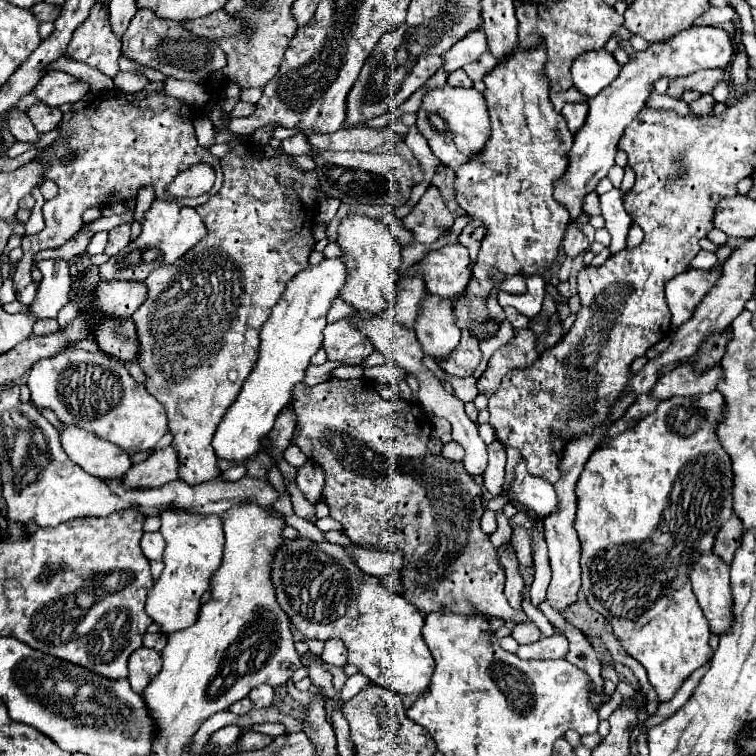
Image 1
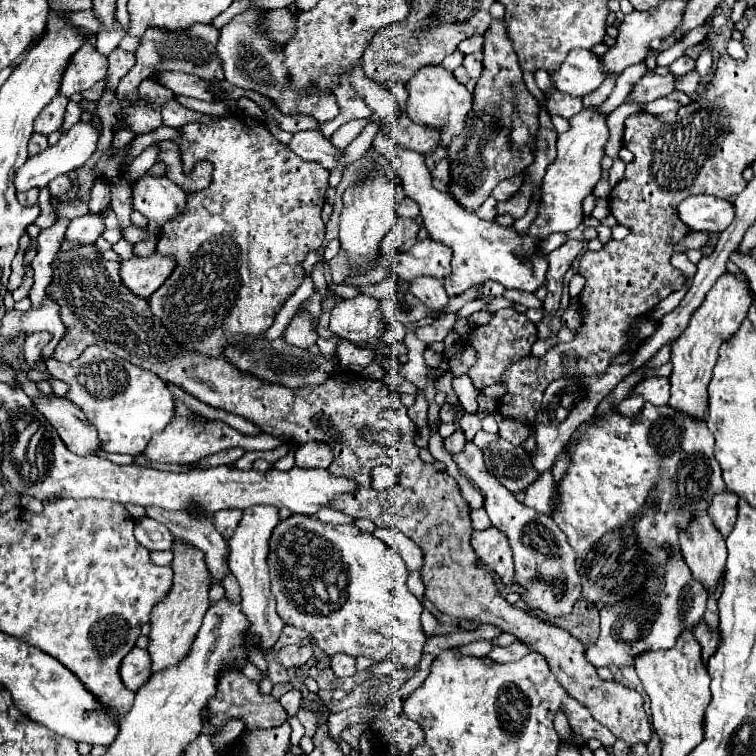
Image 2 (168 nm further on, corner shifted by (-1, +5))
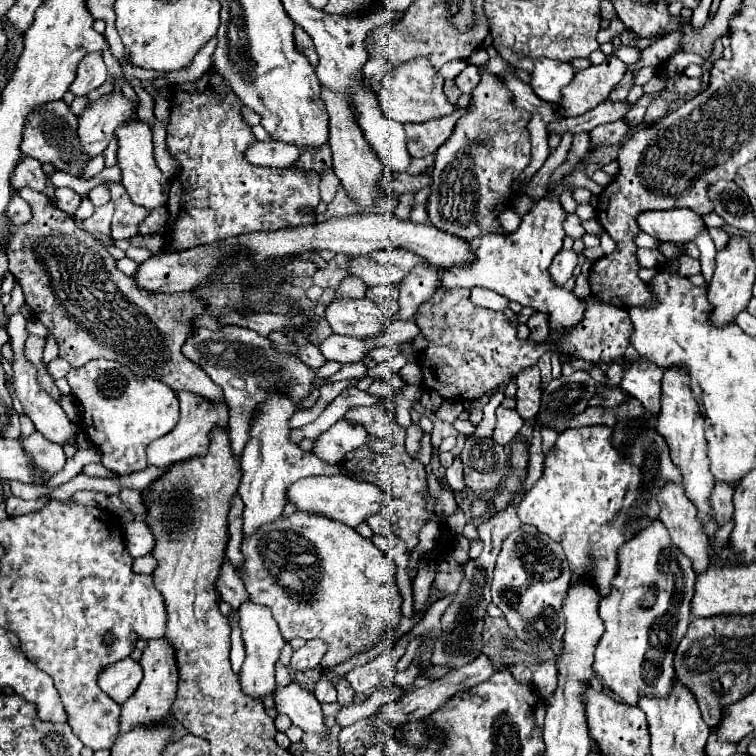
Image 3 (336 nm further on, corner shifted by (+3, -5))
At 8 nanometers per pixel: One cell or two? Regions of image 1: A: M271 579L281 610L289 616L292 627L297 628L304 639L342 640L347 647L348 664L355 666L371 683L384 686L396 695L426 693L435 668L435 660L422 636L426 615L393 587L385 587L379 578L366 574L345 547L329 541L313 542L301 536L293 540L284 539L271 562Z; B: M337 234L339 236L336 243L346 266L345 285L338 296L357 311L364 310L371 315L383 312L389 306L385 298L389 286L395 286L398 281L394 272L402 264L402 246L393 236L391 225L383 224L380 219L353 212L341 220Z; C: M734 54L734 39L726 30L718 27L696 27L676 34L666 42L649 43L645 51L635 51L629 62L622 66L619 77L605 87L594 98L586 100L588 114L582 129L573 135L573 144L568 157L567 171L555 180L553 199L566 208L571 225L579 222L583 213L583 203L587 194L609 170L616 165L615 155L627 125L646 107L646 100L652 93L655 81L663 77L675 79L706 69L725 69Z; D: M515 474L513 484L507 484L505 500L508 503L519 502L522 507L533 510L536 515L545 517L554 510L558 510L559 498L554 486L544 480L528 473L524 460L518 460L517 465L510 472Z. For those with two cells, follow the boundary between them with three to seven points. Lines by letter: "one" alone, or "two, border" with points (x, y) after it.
A: one
B: one
C: one
D: one

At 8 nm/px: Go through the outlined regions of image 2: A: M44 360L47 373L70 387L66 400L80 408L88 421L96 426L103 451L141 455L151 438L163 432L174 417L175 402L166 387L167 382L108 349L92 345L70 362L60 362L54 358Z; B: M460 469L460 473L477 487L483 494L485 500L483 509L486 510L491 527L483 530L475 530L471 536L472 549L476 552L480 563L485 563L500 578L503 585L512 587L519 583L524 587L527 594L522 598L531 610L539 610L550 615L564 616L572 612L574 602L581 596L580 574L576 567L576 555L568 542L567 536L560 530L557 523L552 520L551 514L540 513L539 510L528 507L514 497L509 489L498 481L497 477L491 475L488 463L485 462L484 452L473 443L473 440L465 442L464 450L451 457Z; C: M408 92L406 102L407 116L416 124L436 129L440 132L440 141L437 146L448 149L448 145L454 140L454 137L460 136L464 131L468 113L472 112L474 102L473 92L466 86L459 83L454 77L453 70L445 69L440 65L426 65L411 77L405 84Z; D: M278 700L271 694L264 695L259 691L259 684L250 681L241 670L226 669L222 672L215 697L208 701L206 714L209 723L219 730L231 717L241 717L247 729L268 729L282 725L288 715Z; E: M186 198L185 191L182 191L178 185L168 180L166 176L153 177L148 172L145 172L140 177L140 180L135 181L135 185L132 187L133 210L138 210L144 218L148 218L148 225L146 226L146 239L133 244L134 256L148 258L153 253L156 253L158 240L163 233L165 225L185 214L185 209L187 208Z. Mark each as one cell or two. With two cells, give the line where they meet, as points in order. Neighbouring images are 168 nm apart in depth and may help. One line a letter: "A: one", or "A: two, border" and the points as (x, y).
A: one
B: two, border (491, 526), (499, 528), (507, 538), (513, 557), (515, 570), (513, 580), (515, 582)
C: one
D: one
E: one

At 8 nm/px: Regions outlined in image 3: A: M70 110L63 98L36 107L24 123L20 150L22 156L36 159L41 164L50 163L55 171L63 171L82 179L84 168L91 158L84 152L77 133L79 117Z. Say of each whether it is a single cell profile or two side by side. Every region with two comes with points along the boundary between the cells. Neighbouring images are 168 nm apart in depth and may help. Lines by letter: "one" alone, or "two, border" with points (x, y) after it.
A: one

